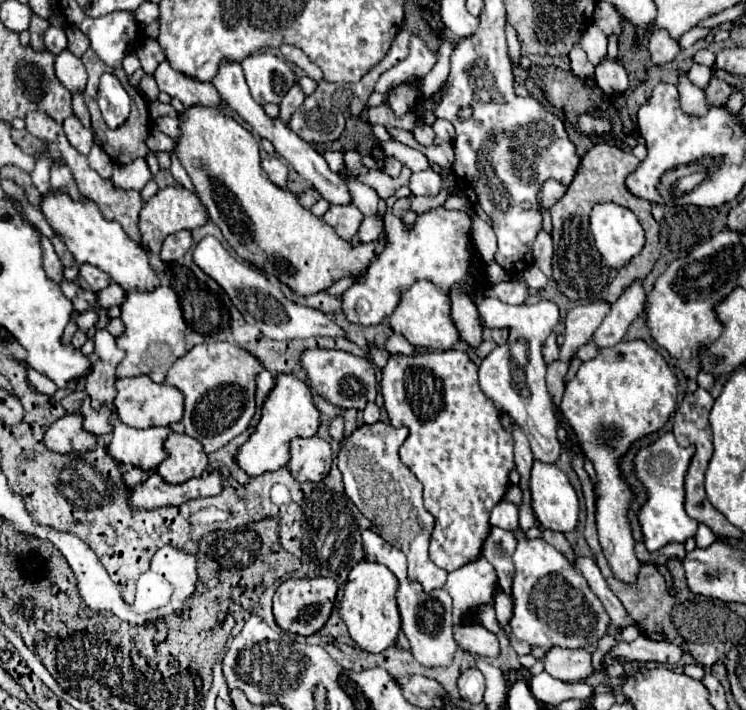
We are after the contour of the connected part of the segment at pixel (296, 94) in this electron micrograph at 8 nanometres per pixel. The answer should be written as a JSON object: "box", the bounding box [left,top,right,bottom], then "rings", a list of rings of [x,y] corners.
{"box":[280,82,306,120],"rings":[[[296,82],[296,84],[290,88],[290,92],[284,96],[284,100],[280,102],[280,118],[288,120],[290,114],[304,102],[304,98],[306,98],[306,94],[302,92],[300,84]]]}

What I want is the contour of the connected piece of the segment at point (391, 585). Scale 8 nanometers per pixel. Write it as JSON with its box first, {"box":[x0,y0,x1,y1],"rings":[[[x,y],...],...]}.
{"box":[340,560,402,652],"rings":[[[362,560],[350,570],[348,582],[344,586],[344,596],[340,600],[340,614],[346,622],[352,640],[368,652],[382,652],[396,644],[398,632],[402,628],[398,602],[396,602],[398,580],[396,576],[382,564]]]}

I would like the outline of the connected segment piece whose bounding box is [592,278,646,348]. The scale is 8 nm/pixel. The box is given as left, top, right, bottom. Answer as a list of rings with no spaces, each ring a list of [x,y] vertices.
[[[636,278],[630,286],[626,286],[620,294],[620,298],[612,304],[610,314],[604,318],[600,328],[596,330],[592,342],[598,346],[616,346],[628,326],[644,312],[646,308],[646,290],[644,290],[644,278]]]

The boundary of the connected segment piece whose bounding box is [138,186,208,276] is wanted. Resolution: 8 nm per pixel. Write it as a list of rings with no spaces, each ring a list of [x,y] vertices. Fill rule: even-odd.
[[[168,186],[164,190],[160,190],[158,194],[154,194],[144,206],[142,206],[142,212],[140,212],[140,220],[138,220],[138,228],[140,228],[140,234],[142,234],[142,246],[150,252],[148,258],[150,258],[150,264],[160,272],[160,276],[164,274],[164,262],[160,260],[158,252],[160,252],[160,246],[164,242],[164,238],[170,234],[170,232],[178,232],[182,228],[186,230],[192,230],[192,228],[198,228],[202,224],[206,224],[208,216],[206,216],[206,208],[202,206],[202,202],[198,200],[196,194],[188,192],[186,188],[182,186]]]

